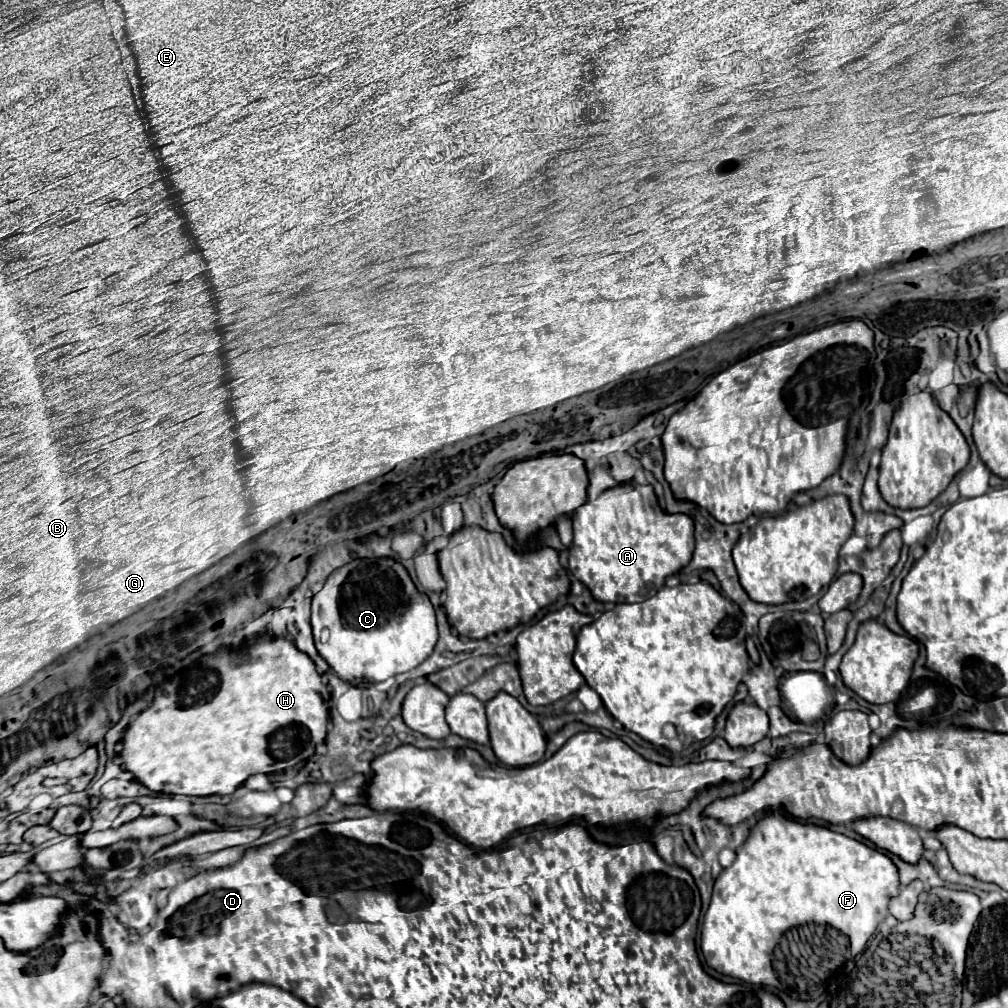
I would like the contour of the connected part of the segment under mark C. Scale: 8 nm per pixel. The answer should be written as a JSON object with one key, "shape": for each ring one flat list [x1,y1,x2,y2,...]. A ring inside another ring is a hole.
{"shape":[[378,557,378,559,352,559,346,565,334,569,326,579,324,587,312,597,312,633,318,653,326,659,326,663,334,669,334,673,344,681,358,683,378,683,394,677,398,673,406,673,418,667,434,649,438,641,436,615,434,607,426,593,420,593,412,583,406,567,394,557],[322,629,330,631,328,641,320,641]]}

